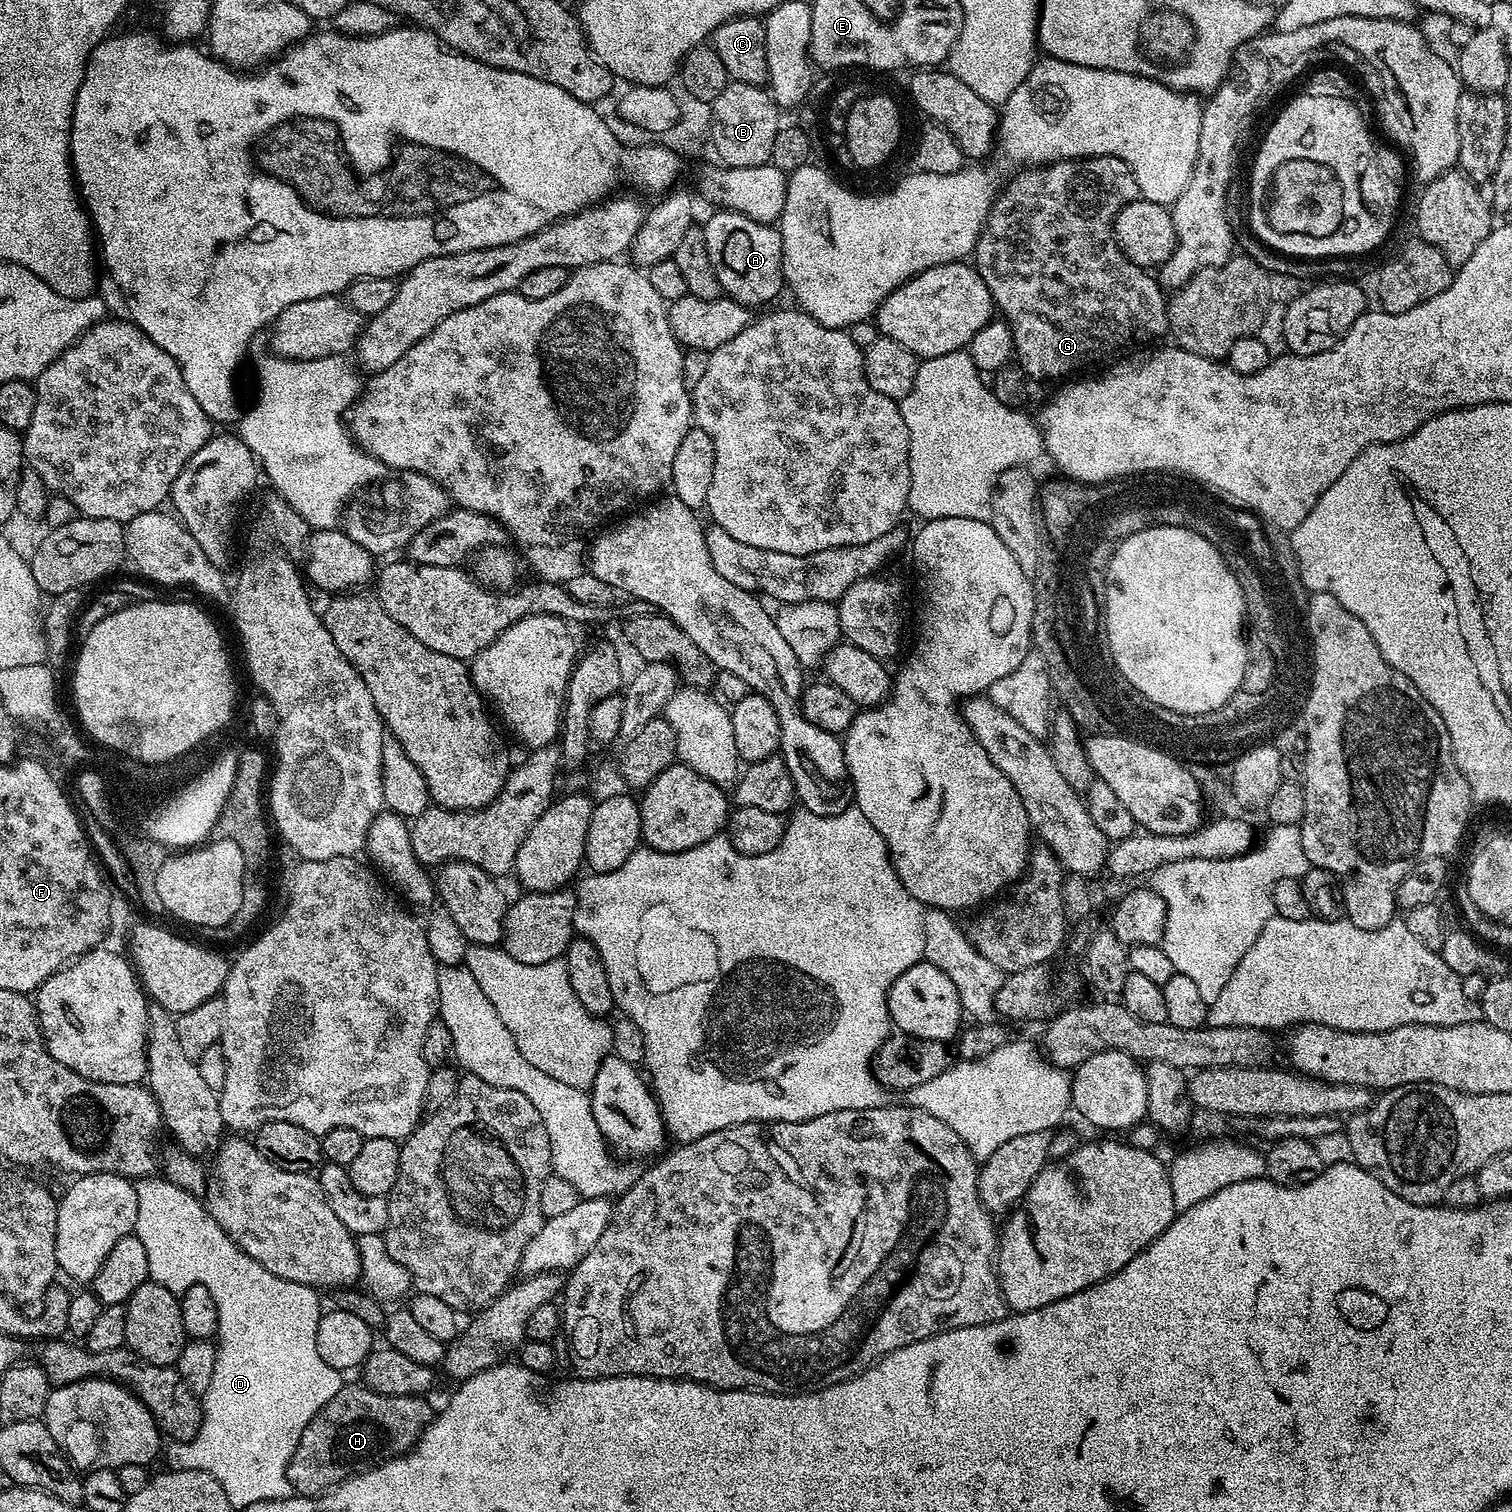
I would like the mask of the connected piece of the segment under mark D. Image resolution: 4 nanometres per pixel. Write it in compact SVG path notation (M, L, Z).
M156 1174L137 1179L135 1185L138 1218L134 1235L146 1249L146 1259L150 1262L149 1281L166 1286L166 1290L177 1294L201 1284L210 1290L214 1306L218 1306L214 1378L210 1378L210 1386L202 1394L204 1417L194 1438L167 1445L167 1467L172 1470L202 1470L218 1478L234 1510L254 1506L254 1502L270 1502L293 1495L288 1481L288 1463L298 1446L298 1438L302 1438L302 1430L306 1430L318 1410L344 1386L343 1373L327 1365L318 1354L318 1322L324 1313L319 1291L270 1274L266 1266L250 1258L250 1254L242 1251L225 1234L222 1226L214 1222L199 1195L187 1192Z

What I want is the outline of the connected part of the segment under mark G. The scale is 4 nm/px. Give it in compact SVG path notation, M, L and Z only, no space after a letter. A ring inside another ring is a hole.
M1083 156L1080 160L1056 160L1053 164L1028 166L1017 172L1020 173L1005 188L1003 185L1002 191L992 204L990 214L976 243L974 267L979 272L982 282L986 282L990 290L995 311L1012 332L1014 356L1028 380L1060 382L1083 373L1080 371L1090 367L1091 364L1100 364L1103 360L1111 361L1119 357L1123 353L1120 352L1123 348L1135 349L1137 346L1148 346L1156 342L1151 340L1158 339L1162 334L1165 335L1168 332L1168 301L1165 289L1149 269L1138 267L1134 262L1130 262L1130 258L1126 258L1126 254L1122 254L1112 233L1112 223L1116 221L1116 215L1122 210L1122 206L1134 202L1140 196L1140 187L1130 166L1126 166L1122 158L1113 156Z

